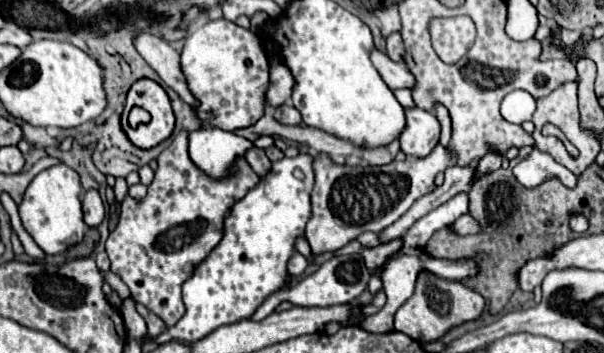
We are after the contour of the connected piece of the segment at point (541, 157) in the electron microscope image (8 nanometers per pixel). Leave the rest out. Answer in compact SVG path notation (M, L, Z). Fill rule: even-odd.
M533 148L533 154L529 154L529 158L521 160L521 164L517 166L517 170L513 170L513 174L525 188L535 188L547 182L549 178L561 180L567 188L573 188L577 184L575 174L571 174L565 166L557 164L550 155L543 154L535 148Z

